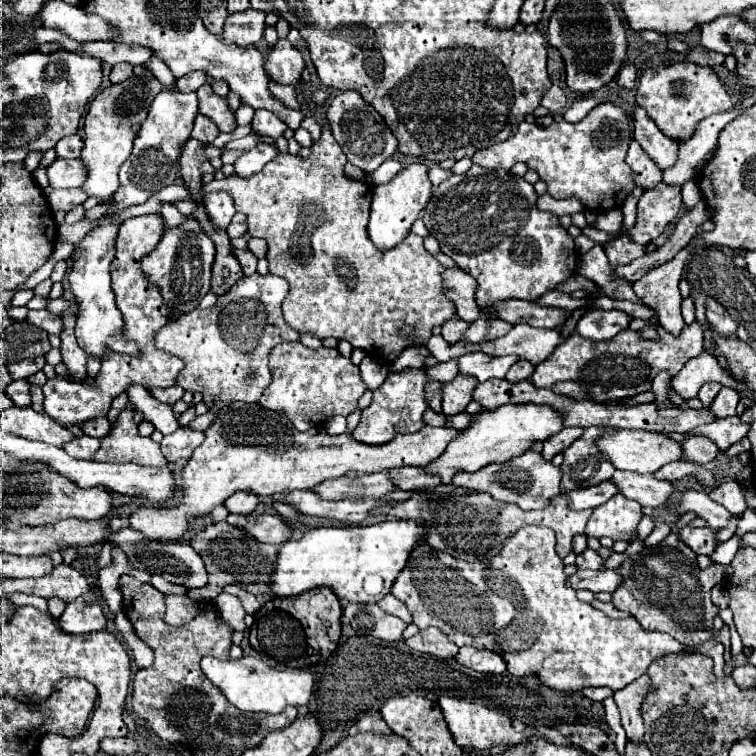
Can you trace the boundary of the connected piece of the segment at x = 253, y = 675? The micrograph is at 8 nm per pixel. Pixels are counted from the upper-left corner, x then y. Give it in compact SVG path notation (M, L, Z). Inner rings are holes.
M246 656L243 659L229 659L229 661L217 661L215 657L205 657L201 661L203 673L211 679L213 685L217 685L225 697L241 711L259 711L259 713L279 713L287 705L303 707L309 703L309 697L313 693L313 673L307 668L286 667L275 669L267 665L261 658Z

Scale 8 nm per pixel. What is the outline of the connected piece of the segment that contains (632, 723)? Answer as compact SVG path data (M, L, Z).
M643 675L641 679L633 681L625 689L619 689L613 693L613 699L621 711L621 723L629 739L641 741L643 739L643 719L641 719L641 703L645 695L649 693L651 683L649 675Z

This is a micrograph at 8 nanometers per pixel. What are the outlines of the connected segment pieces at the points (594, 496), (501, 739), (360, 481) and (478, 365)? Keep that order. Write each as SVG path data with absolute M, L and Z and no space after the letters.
M603 481L587 489L575 489L569 493L569 505L573 509L593 509L607 503L613 495L619 493L619 487L613 481Z
M441 697L439 705L443 709L445 721L453 733L453 739L459 747L473 747L473 749L491 749L497 745L519 745L523 741L523 735L517 733L511 727L509 717L467 699L455 699L455 697Z
M387 471L357 475L357 477L335 477L325 479L313 487L319 497L325 499L341 499L341 497L383 497L385 493L395 491L389 481Z
M467 353L459 357L459 371L477 377L481 383L491 377L505 377L509 367L519 361L519 355L507 355L507 357L491 357L485 353Z

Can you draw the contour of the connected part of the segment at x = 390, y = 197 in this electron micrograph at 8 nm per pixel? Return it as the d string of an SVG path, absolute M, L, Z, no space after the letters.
M411 163L401 169L389 183L373 187L373 203L371 203L371 219L369 219L369 235L379 249L391 249L401 243L409 233L415 219L421 217L429 197L431 197L431 181L427 175L425 163Z

